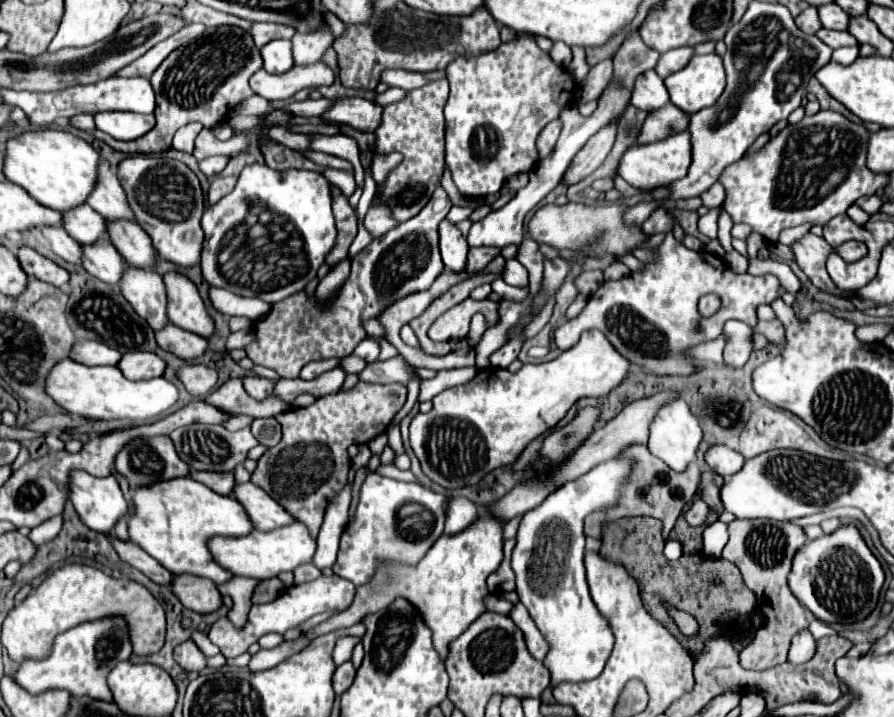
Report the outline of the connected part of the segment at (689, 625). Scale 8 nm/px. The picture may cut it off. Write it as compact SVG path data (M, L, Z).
M666 605L666 607L668 607L670 617L674 619L674 623L678 625L678 629L680 629L686 637L694 637L694 635L698 633L698 623L696 623L694 617L690 617L690 615L684 613L684 611L678 611L676 607L670 607L670 605Z

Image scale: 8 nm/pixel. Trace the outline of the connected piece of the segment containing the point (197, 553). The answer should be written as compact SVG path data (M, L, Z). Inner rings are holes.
M190 477L172 479L142 487L134 495L136 513L128 521L130 539L138 543L148 555L164 565L174 575L200 575L222 585L234 577L232 571L220 567L210 549L208 539L212 537L244 537L254 531L254 523L240 507L238 499L222 497Z

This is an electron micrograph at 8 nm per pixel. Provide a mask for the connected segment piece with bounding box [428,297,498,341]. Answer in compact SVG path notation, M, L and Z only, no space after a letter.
M472 297L464 299L462 303L458 303L456 307L448 309L444 315L440 315L434 325L428 331L428 337L432 341L450 341L450 339L462 339L466 337L468 329L470 329L470 319L474 313L484 313L488 325L494 325L498 321L498 303L490 301L490 299L482 299L476 301Z

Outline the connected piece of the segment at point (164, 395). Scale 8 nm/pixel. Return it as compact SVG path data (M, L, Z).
M64 359L54 367L46 381L50 397L72 415L90 419L128 419L148 421L178 403L178 389L164 377L148 381L130 381L122 375L120 367L88 367L72 359Z

